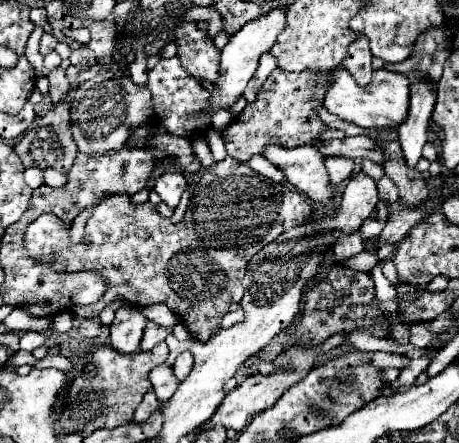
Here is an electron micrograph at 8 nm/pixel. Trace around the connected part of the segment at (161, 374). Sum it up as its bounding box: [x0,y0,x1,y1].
[149,364,179,402]

